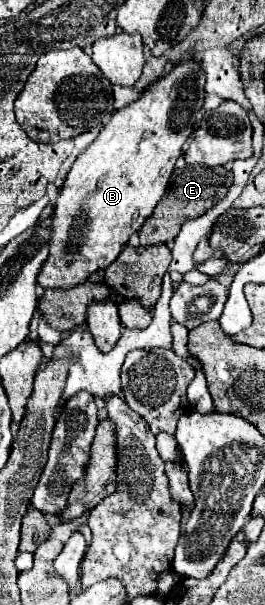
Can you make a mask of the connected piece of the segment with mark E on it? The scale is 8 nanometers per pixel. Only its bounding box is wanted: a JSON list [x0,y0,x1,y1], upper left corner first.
[138,165,232,247]

